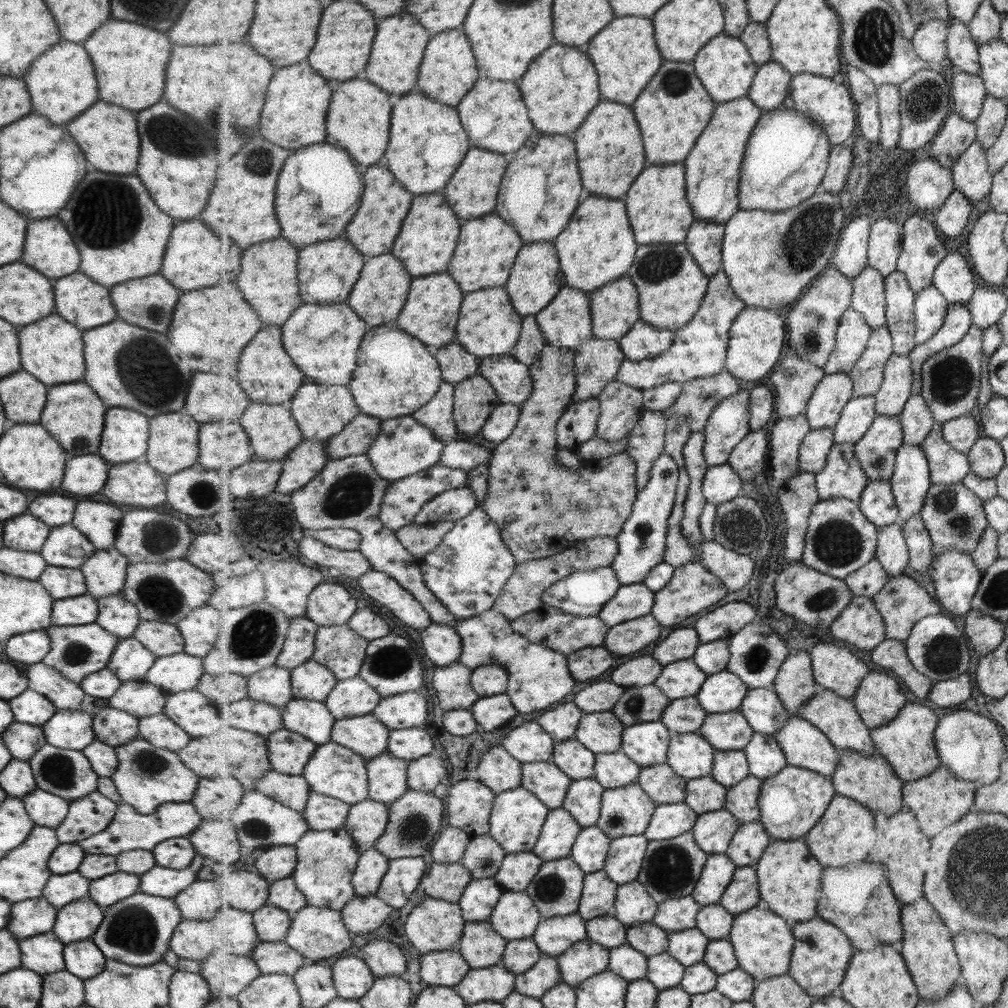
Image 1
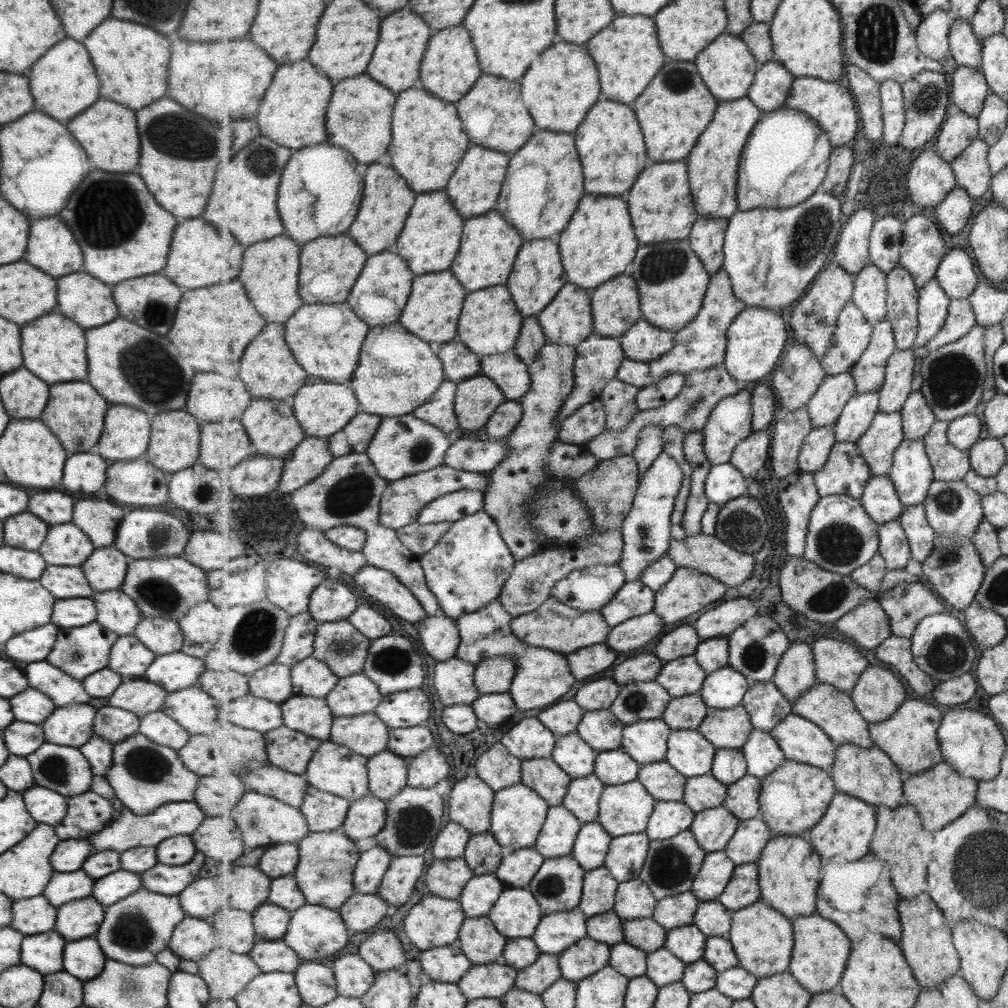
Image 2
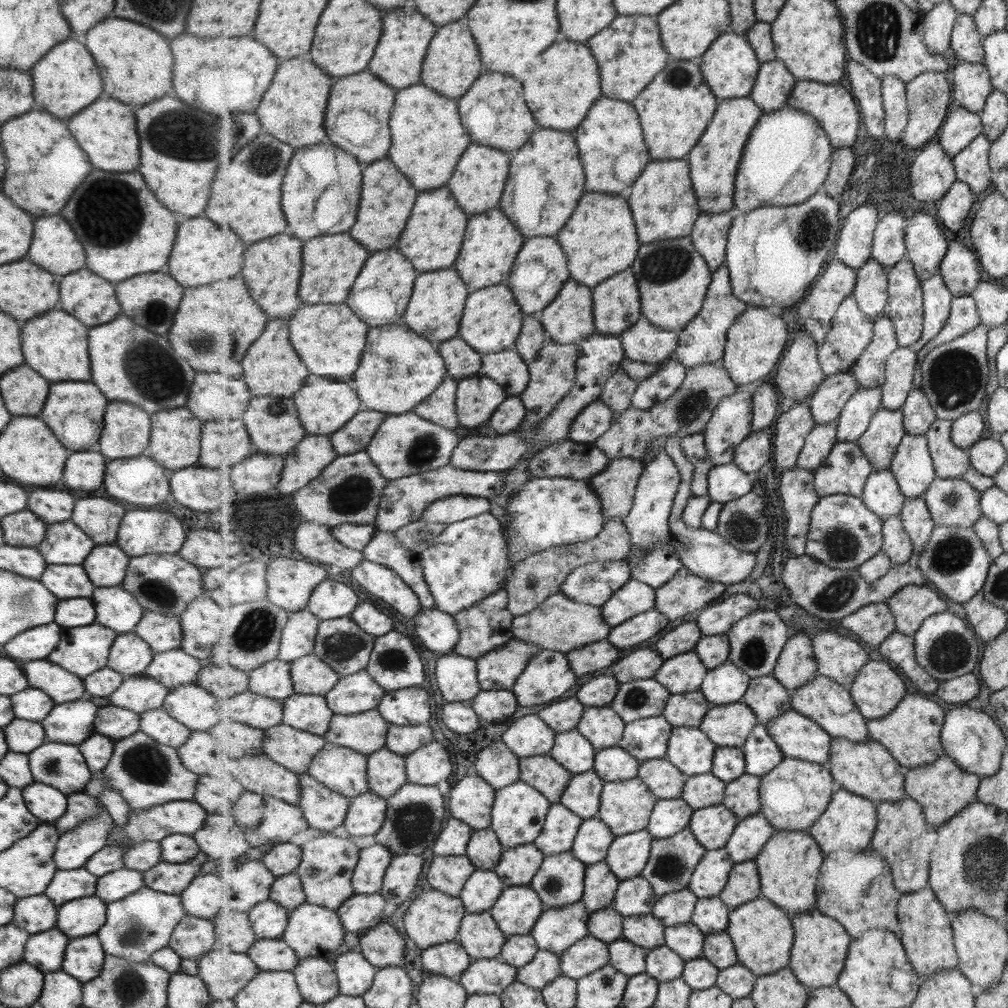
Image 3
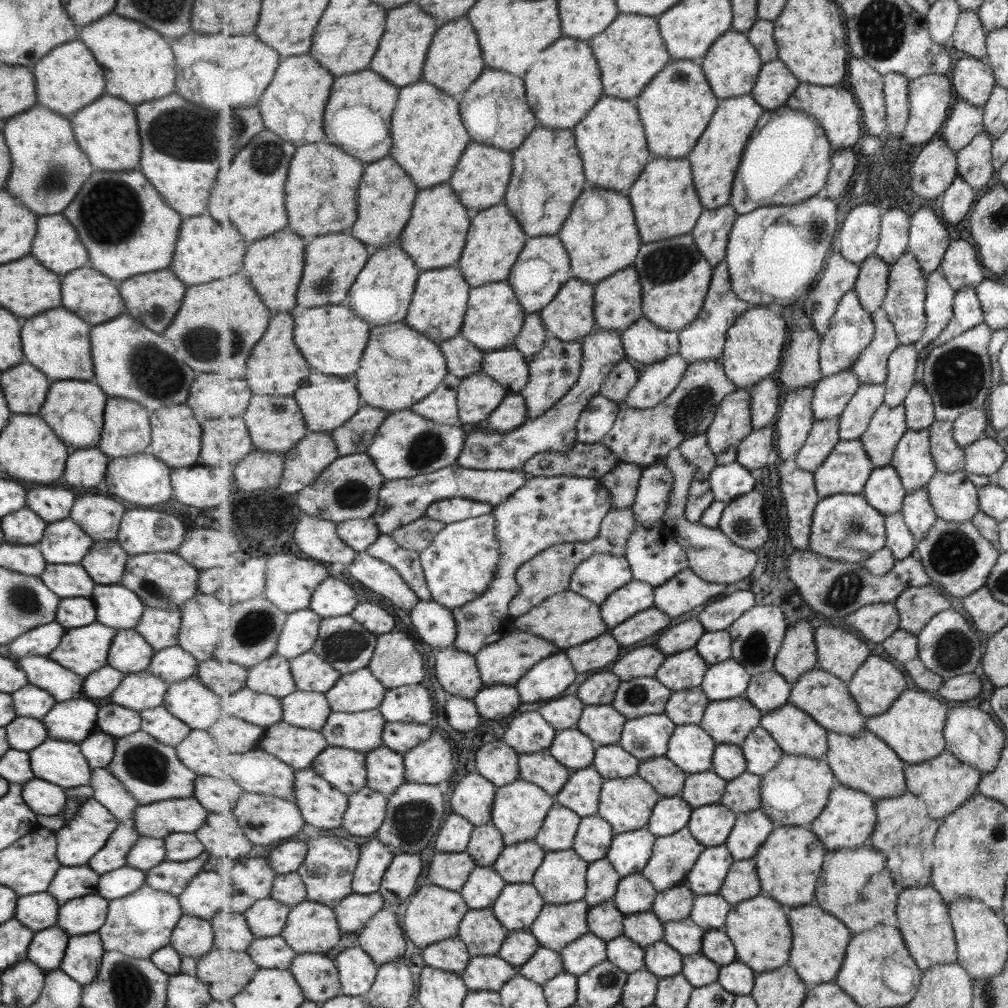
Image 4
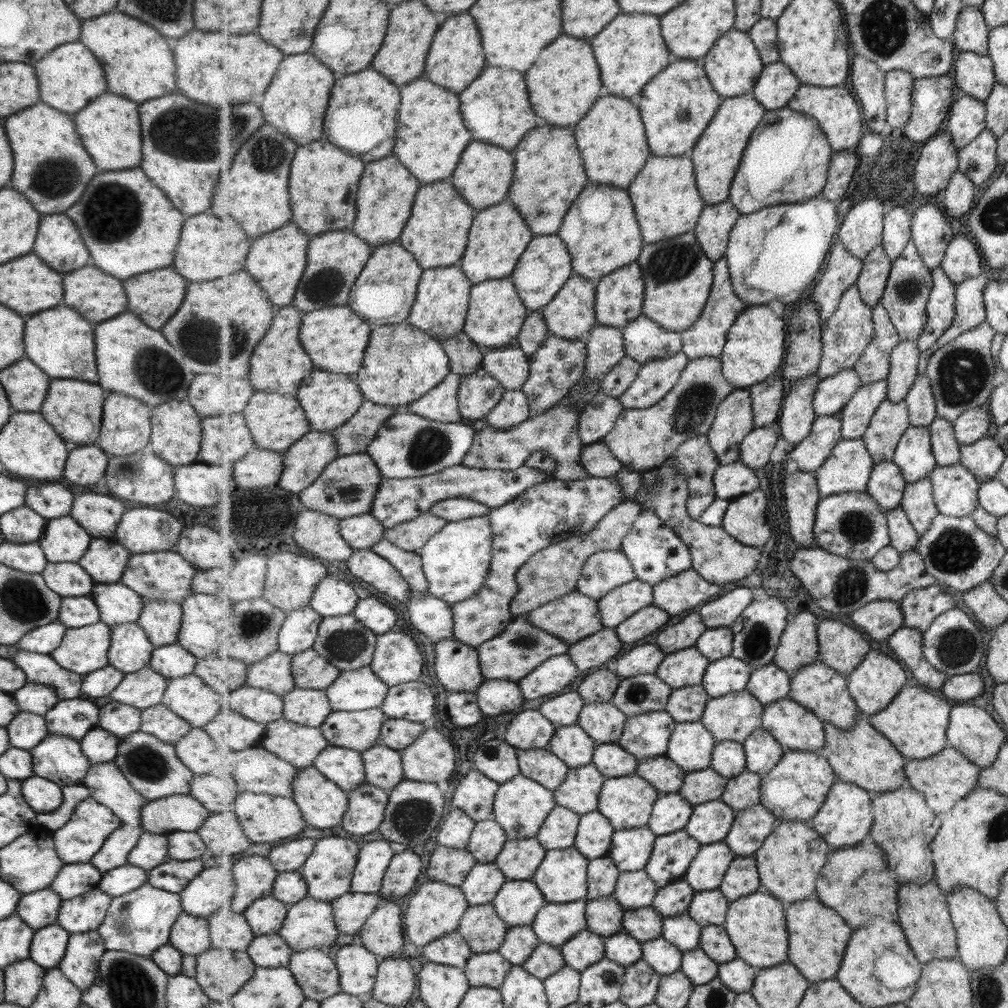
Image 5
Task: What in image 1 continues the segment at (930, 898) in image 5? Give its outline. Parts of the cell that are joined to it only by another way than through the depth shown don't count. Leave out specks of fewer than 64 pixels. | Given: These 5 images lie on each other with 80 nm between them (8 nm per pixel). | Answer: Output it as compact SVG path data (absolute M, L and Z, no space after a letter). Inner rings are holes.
M925 895L914 903L902 906L901 909L905 935L899 945L899 951L906 960L907 968L910 968L920 1000L921 998L946 998L961 981L962 976L962 965L951 929L944 923L942 916L939 916L939 912Z

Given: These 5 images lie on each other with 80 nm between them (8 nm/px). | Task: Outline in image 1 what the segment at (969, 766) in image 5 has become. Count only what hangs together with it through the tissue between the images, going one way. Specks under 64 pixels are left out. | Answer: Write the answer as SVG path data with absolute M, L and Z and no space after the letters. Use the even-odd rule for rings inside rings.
M941 765L938 770L925 778L904 781L902 793L905 807L913 811L923 835L935 838L945 828L958 823L959 819L974 810L978 787L975 782L959 779L949 768Z

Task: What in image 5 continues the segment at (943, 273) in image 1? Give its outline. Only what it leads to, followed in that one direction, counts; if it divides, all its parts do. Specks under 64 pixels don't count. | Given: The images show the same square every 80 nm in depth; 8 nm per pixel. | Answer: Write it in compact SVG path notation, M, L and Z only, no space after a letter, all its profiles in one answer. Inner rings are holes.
M957 236L950 242L946 259L940 266L956 284L961 284L967 279L977 278L984 274L983 259L980 250L975 246L975 240L967 236Z

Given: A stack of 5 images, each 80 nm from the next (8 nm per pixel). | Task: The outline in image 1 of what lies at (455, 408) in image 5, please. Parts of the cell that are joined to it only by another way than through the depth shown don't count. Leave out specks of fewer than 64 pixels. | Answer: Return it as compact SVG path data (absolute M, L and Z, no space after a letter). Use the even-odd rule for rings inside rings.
M443 381L434 399L412 414L445 443L460 436L454 419L455 389L456 385Z

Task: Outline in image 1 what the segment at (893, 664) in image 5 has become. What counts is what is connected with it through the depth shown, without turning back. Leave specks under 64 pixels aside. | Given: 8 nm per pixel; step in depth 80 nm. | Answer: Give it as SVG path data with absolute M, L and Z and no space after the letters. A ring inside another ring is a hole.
M871 671L859 686L853 701L865 724L873 729L893 720L909 702L909 698L891 675Z

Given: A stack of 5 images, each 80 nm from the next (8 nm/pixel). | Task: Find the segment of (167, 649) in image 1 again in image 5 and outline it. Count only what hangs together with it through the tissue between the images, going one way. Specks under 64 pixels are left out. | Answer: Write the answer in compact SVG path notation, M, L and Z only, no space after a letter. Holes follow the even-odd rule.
M144 601L136 624L143 630L153 648L176 642L182 611L174 602Z

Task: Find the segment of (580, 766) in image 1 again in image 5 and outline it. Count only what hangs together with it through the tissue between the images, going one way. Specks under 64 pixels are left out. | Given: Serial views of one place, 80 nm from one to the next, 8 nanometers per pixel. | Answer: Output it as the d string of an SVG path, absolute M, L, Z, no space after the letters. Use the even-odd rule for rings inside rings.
M578 724L557 726L549 748L570 768L591 764L598 742Z

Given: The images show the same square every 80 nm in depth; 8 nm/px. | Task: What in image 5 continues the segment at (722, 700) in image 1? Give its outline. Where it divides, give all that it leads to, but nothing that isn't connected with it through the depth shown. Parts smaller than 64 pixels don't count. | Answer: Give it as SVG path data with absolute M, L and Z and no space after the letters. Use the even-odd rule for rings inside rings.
M727 656L710 664L702 685L711 698L723 697L747 690L752 672L746 661Z

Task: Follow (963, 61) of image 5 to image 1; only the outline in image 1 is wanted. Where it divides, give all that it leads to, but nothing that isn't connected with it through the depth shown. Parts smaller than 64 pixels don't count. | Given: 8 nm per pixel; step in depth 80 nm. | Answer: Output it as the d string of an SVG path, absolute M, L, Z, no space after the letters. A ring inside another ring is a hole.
M955 70L952 80L952 96L955 100L956 113L975 122L981 116L989 94L985 81L979 75Z

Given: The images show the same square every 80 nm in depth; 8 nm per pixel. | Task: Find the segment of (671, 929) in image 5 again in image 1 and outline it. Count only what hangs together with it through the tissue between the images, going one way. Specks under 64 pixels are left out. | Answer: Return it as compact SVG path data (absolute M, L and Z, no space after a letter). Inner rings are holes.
M699 927L670 933L668 953L687 967L704 962L711 939Z

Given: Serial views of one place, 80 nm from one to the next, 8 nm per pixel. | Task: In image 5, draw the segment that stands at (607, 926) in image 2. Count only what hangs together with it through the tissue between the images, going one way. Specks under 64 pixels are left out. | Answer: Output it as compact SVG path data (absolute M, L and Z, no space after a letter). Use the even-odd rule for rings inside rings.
M614 897L587 899L586 919L588 929L607 938L623 930L624 908Z

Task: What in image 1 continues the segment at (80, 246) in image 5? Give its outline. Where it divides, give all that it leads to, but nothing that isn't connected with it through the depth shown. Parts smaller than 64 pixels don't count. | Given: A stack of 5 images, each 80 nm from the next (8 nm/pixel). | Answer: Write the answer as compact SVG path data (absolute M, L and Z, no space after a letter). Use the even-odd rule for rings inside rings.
M57 218L33 220L27 224L19 260L47 278L73 274L79 266L77 248Z

